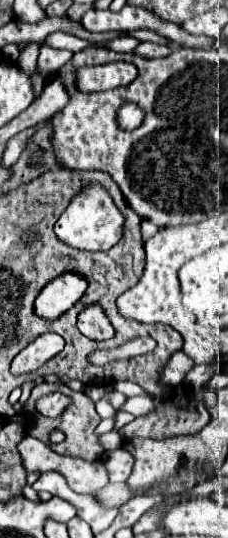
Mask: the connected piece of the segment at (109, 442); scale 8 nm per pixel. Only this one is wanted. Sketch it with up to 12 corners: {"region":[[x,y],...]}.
{"region":[[116,431],[102,435],[100,443],[106,451],[122,447],[122,437]]}

